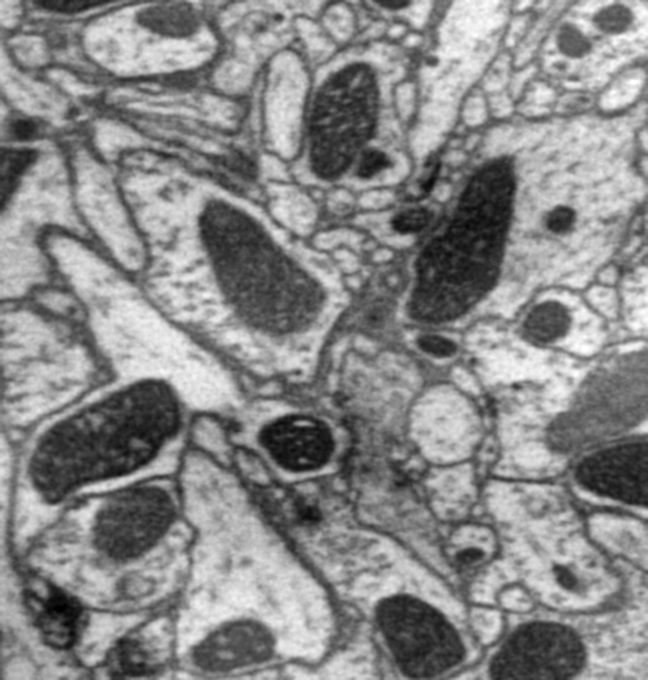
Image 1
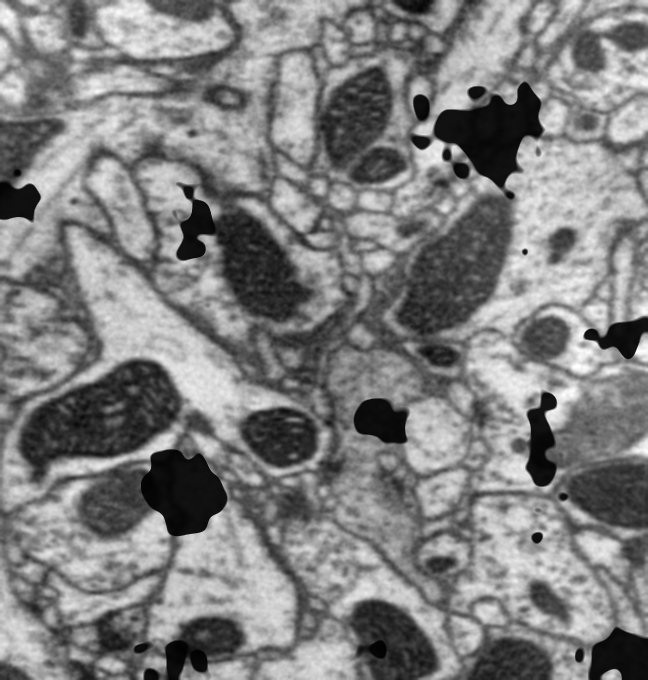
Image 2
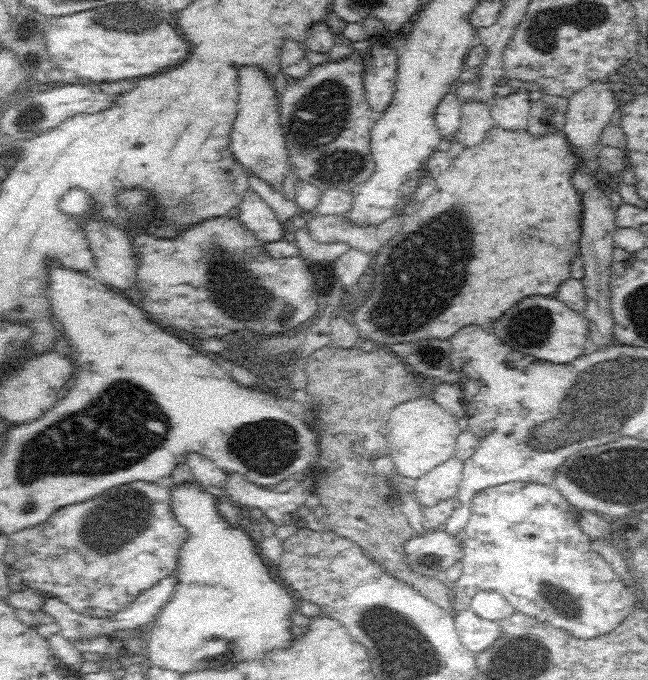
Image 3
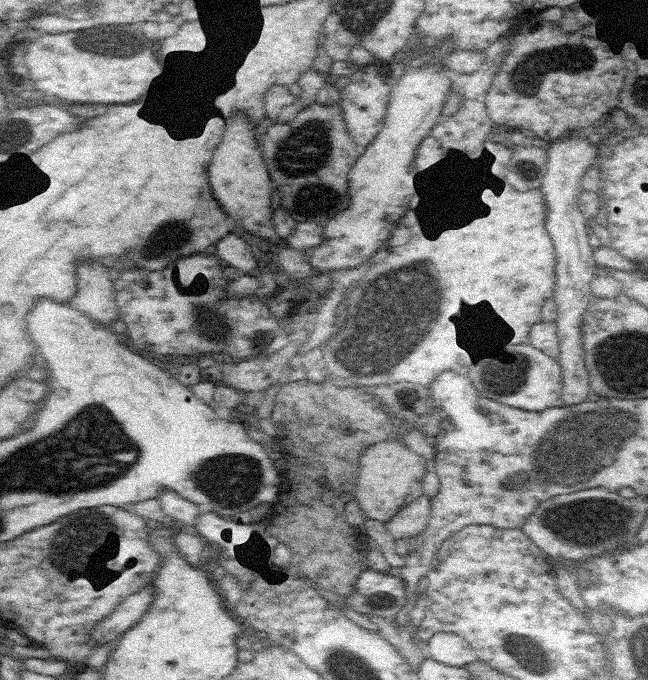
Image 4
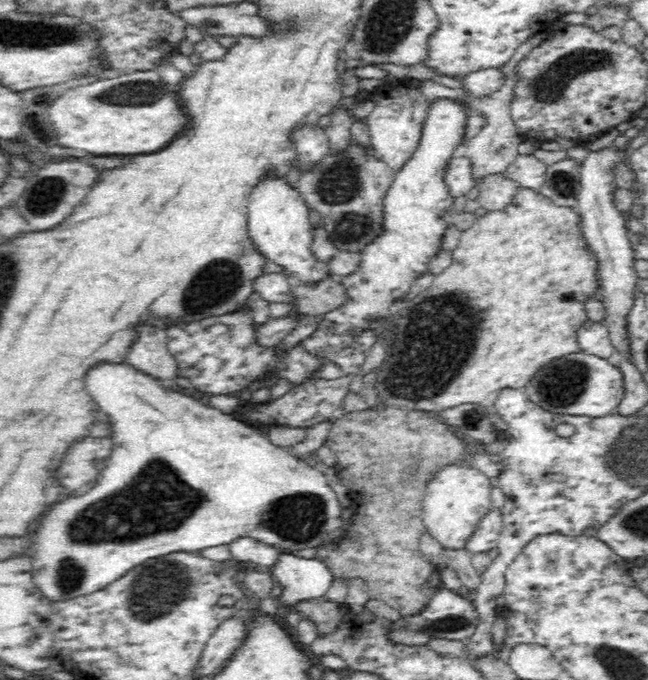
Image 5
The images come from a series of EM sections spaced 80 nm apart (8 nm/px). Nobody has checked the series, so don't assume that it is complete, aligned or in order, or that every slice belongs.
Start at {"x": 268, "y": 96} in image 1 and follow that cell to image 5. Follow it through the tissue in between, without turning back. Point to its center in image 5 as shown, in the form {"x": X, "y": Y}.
{"x": 279, "y": 222}

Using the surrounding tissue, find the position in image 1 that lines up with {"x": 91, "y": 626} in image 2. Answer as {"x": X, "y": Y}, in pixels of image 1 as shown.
{"x": 114, "y": 645}

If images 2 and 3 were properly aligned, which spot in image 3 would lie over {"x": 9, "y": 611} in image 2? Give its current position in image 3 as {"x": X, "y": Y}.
{"x": 17, "y": 641}

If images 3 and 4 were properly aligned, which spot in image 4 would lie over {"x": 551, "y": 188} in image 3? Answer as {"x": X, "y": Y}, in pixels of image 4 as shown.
{"x": 535, "y": 235}

